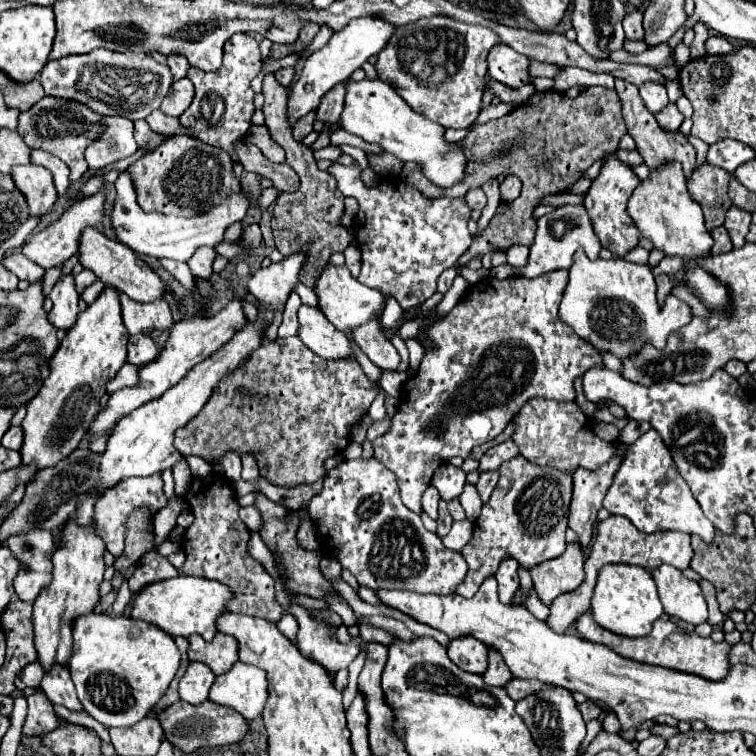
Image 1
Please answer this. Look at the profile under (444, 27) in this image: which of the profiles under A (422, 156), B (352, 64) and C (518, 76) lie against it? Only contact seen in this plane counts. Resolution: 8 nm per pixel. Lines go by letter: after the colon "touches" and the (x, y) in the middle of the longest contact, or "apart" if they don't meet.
A: touches (409, 105)
B: touches (387, 41)
C: touches (487, 58)

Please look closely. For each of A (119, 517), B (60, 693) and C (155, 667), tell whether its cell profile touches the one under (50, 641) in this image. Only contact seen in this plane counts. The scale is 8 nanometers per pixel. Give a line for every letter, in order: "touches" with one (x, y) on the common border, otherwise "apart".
A: touches (99, 535)
B: touches (57, 663)
C: touches (72, 635)

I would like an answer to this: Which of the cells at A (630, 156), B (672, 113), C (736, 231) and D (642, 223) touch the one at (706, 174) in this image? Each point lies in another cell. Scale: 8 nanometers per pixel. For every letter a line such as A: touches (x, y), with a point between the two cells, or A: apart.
A: apart
B: apart
C: touches (724, 215)
D: touches (698, 205)

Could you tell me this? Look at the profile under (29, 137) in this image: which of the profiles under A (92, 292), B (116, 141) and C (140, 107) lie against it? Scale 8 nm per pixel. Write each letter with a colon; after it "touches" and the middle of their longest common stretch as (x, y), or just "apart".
A: apart
B: touches (92, 142)
C: touches (76, 101)

